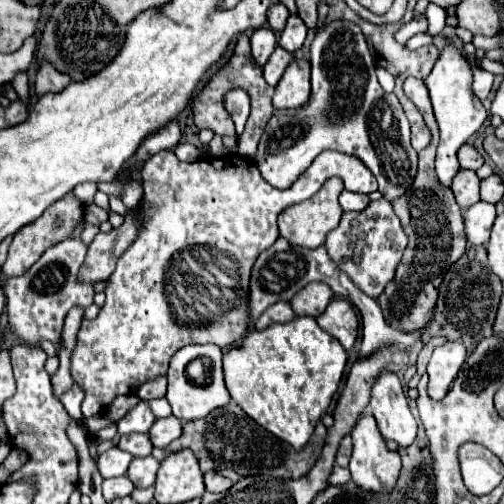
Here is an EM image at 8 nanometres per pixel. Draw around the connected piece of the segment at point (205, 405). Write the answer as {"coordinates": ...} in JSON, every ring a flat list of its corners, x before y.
{"coordinates":[[214,344,186,346,174,354,168,368,168,392,166,400,172,406,172,414,184,422,206,418,212,410,222,408,230,402,230,394,222,374,222,350]]}

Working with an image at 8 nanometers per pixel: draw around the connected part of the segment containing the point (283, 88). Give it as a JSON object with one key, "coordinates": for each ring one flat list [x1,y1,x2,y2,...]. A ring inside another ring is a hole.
{"coordinates":[[294,58,286,72,282,74,280,82,276,84,274,92,274,108,298,108,310,96,310,62,308,58]]}

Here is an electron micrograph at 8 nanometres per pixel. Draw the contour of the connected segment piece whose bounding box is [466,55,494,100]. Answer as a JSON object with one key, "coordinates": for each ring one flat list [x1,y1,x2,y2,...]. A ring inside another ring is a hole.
{"coordinates":[[466,55,466,57,471,64,472,70,474,70,474,82,472,82,474,86,472,86,472,90,476,92,476,96,478,96,480,100,484,100,484,98,490,94,490,88,492,88,494,74,480,70,480,68,478,68,478,66,475,64,475,55]]}

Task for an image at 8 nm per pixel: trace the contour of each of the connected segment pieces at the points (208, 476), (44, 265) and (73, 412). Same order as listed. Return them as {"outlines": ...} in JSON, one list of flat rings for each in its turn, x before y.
{"outlines":[[[206,472,204,474,204,484,206,484,208,492,224,492,232,486,232,480,218,474,218,472]],[[84,220,78,224,74,238,48,248,24,276,8,278,4,284,8,329,15,336,26,340,28,344,36,344,40,338,46,338,50,342,58,340,58,332,62,330,62,322,68,310,72,306,88,308,94,302,94,286,76,282,78,268,82,266,88,250,88,246,80,240,82,226]],[[74,384,70,390,66,390,62,396,60,396,60,402,64,404,64,408,70,416,82,416,80,412,80,404,82,404,82,398,84,398,84,390]]]}

